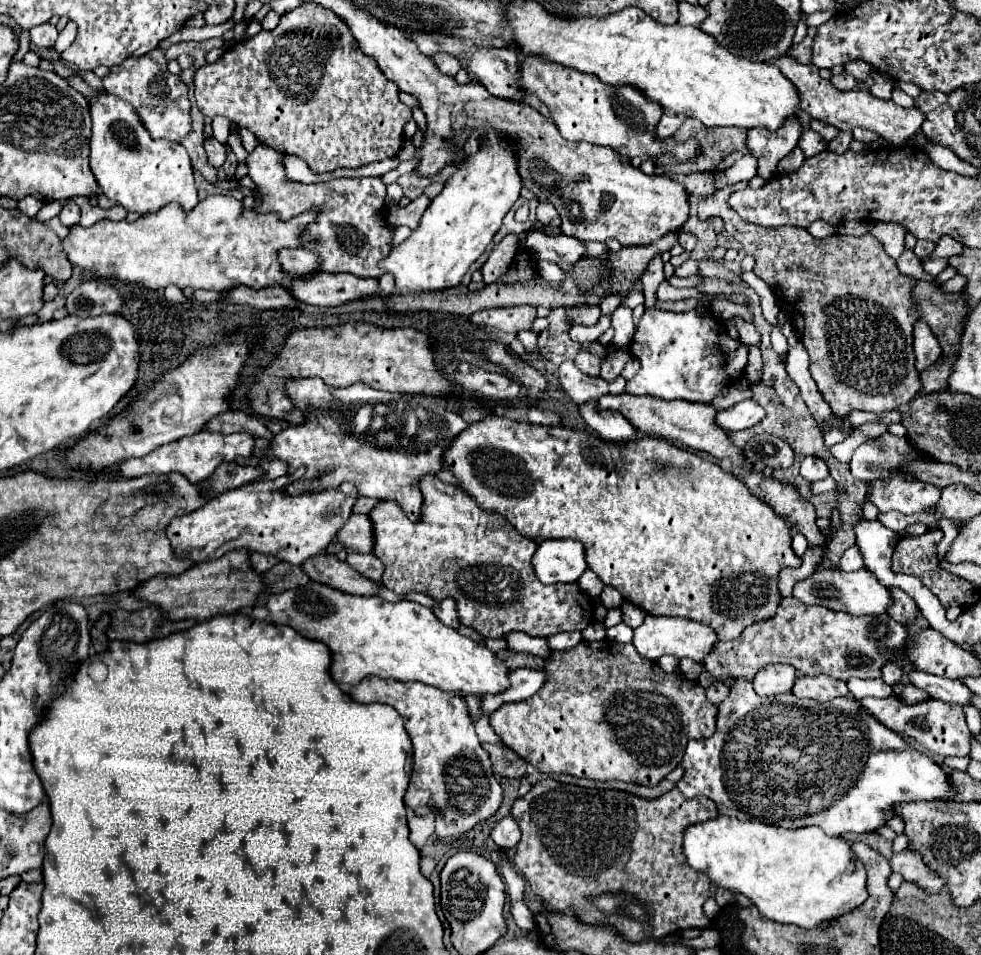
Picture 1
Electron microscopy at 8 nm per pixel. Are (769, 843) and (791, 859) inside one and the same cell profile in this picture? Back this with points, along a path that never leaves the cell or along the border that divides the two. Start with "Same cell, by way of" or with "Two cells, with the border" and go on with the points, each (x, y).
Same cell, by way of (784, 844)

